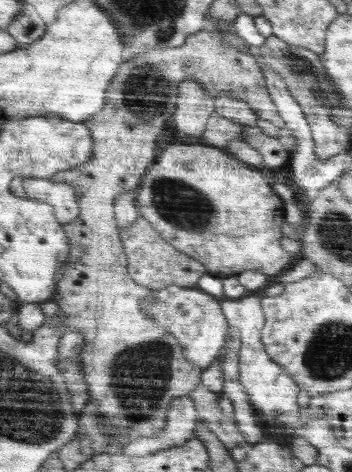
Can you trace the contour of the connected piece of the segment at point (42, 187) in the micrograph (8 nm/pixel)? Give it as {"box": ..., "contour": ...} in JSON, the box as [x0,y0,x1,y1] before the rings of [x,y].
{"box":[24,177,82,226],"contour":[[[33,177],[25,179],[24,187],[29,199],[42,201],[54,208],[59,222],[65,226],[82,215],[78,193],[72,184]]]}

